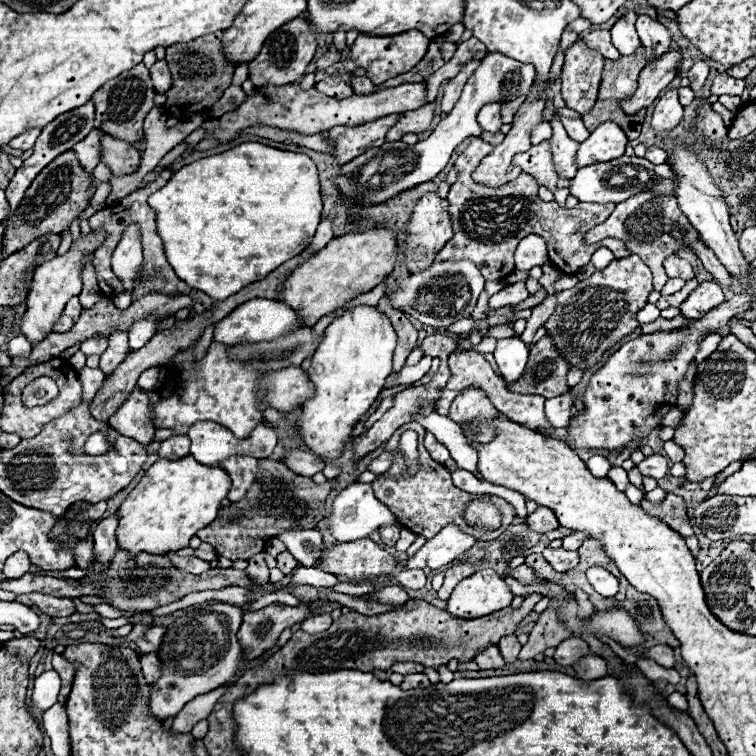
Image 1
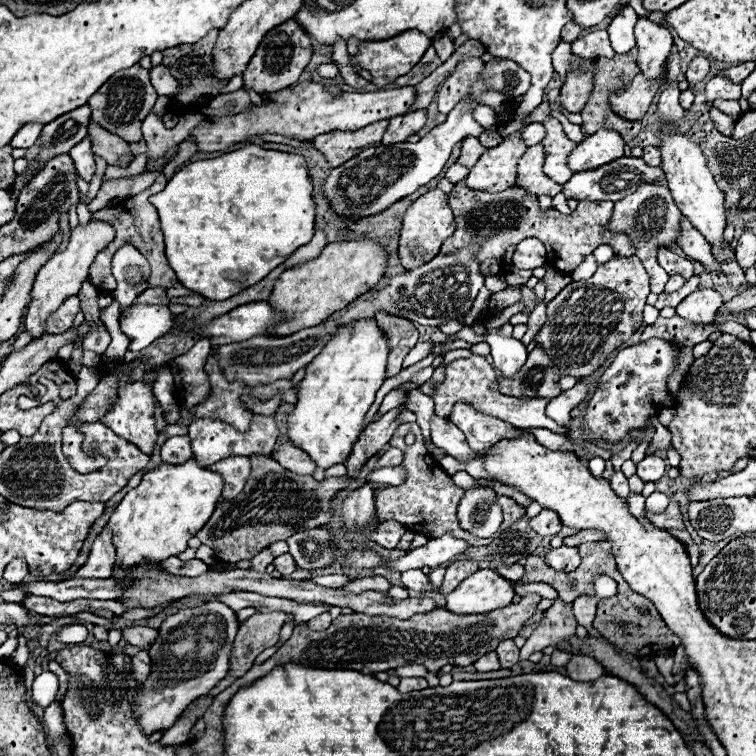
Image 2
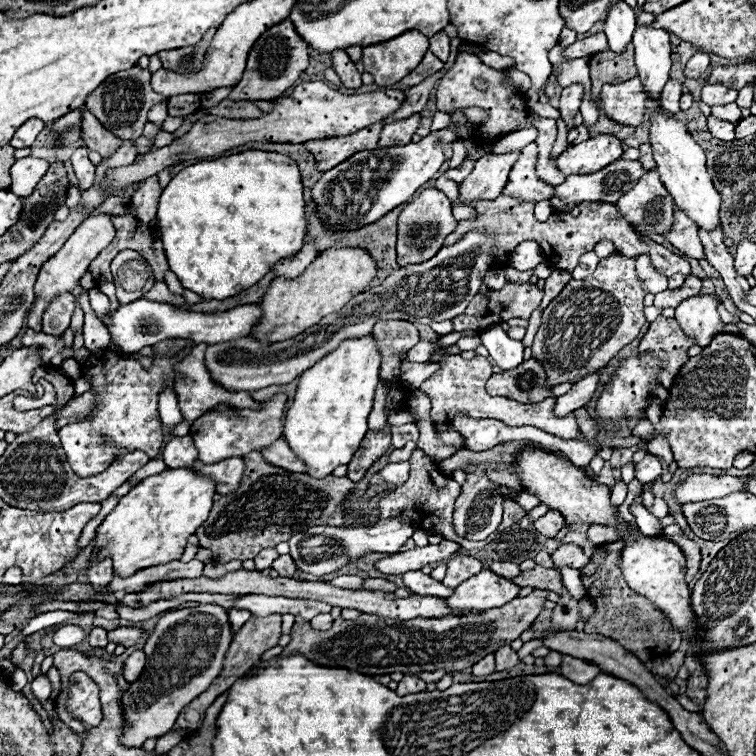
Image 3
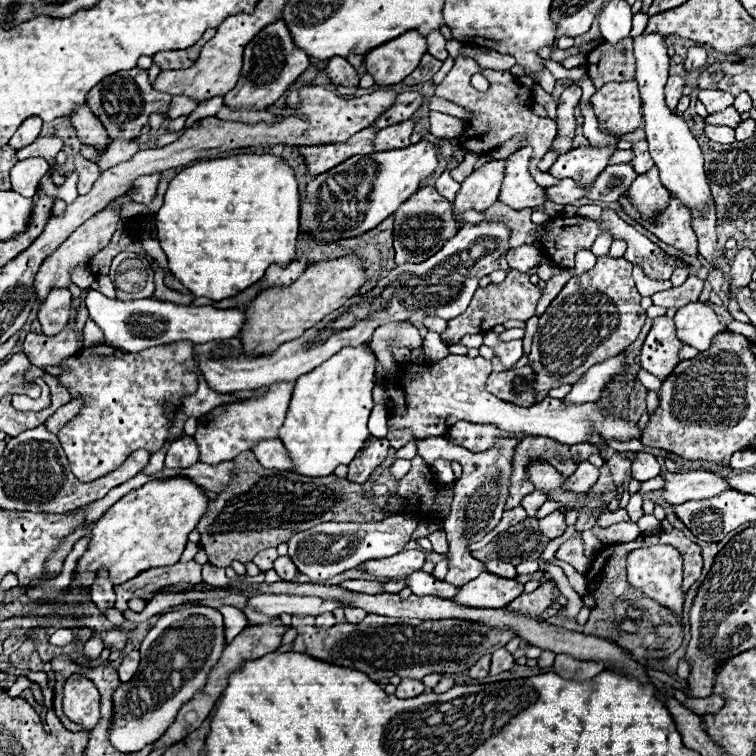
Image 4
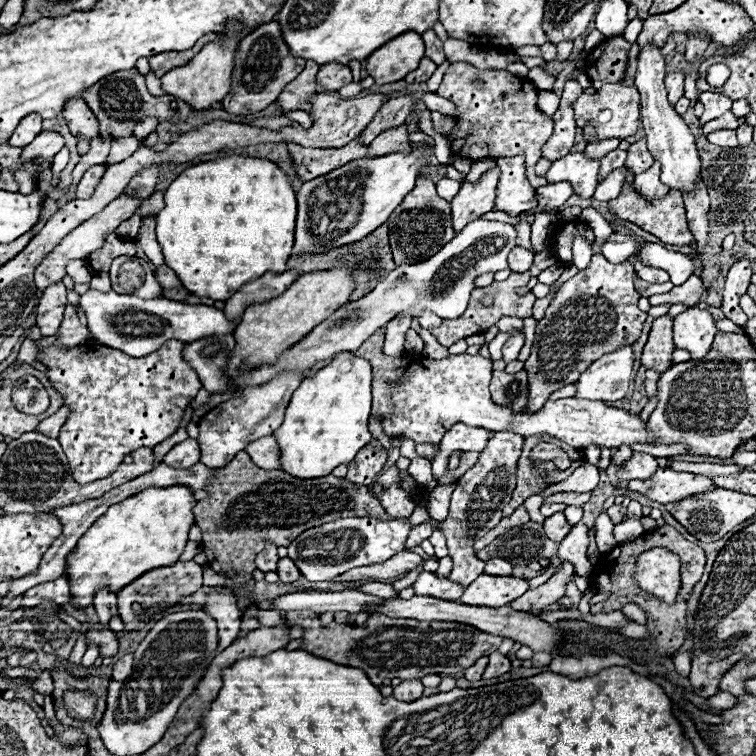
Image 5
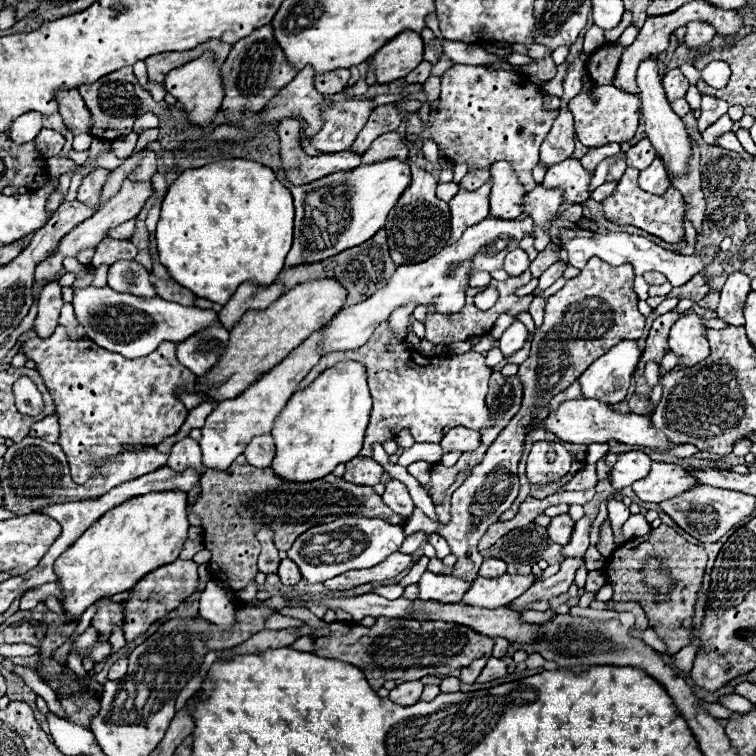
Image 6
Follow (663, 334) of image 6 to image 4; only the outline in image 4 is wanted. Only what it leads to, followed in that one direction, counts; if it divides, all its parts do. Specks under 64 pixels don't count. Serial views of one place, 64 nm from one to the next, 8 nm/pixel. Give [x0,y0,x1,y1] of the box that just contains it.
[640,316,684,380]

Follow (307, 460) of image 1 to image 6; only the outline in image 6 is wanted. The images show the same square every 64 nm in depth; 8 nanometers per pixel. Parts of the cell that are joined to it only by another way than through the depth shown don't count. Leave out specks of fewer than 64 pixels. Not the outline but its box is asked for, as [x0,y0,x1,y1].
[244,434,276,468]

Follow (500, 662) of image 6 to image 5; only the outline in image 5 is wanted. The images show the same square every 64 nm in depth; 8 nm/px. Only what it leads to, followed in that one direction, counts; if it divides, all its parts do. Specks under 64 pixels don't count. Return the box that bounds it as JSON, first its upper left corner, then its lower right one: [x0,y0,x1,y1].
[484,652,512,678]

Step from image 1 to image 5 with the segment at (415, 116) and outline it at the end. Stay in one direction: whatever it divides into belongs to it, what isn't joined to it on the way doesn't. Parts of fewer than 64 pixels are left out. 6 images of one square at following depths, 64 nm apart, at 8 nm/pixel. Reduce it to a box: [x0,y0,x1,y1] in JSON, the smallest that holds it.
[368,124,412,158]

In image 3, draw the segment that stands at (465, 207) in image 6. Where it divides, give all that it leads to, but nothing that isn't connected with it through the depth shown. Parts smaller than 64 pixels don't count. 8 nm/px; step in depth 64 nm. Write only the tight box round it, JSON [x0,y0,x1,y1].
[460,152,520,200]

